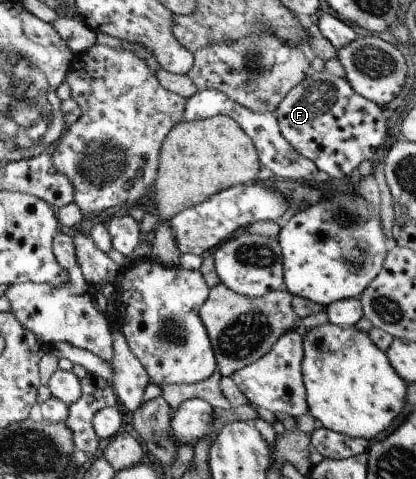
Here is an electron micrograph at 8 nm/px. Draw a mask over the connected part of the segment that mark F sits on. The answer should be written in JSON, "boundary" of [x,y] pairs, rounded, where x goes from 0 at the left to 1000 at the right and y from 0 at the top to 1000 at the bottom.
{"boundary":[[[784,146],[748,148],[712,182],[697,186],[688,203],[668,217],[659,238],[668,251],[678,286],[731,328],[755,338],[769,367],[791,374],[837,370],[880,332],[899,332],[904,315],[918,307],[928,286],[928,248],[918,228],[861,198],[832,163],[793,157]]]}

